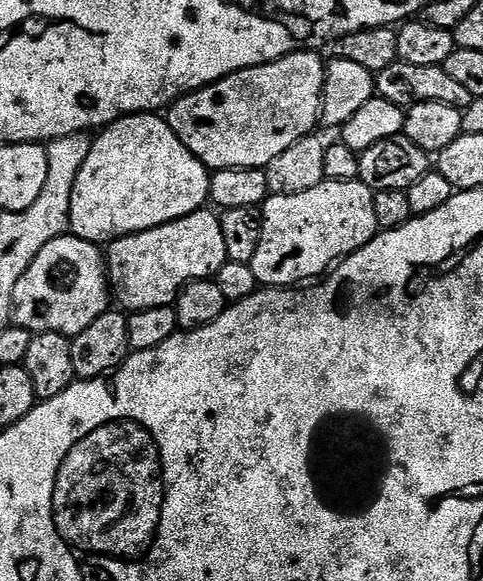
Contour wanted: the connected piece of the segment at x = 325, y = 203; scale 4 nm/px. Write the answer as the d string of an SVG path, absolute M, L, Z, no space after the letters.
M324 181L316 184L316 188L308 188L308 192L296 192L296 196L271 194L262 203L260 213L262 216L260 248L256 248L256 256L252 256L249 264L252 272L256 272L256 280L262 288L294 288L299 284L321 279L331 267L349 254L364 248L364 244L368 244L374 239L374 235L379 233L374 191L360 181Z

